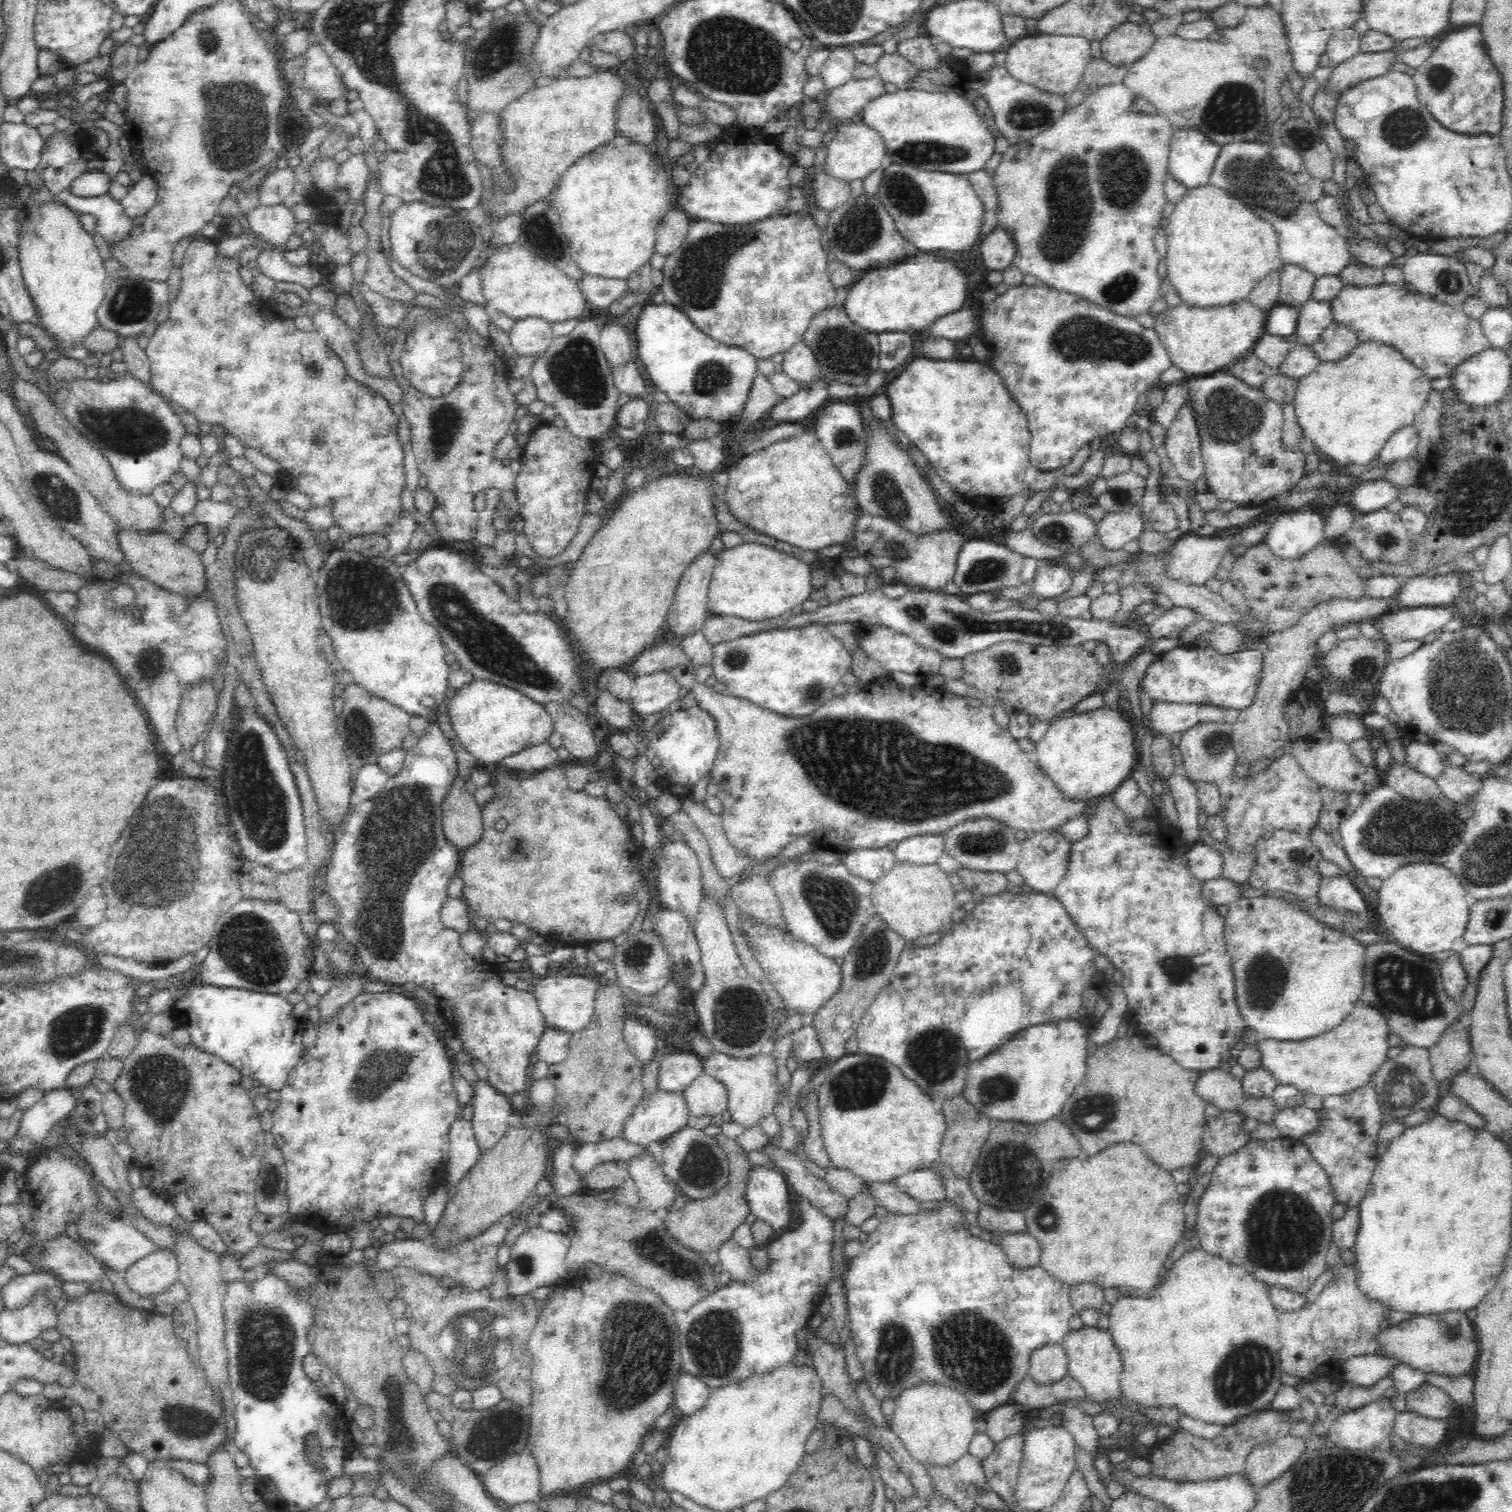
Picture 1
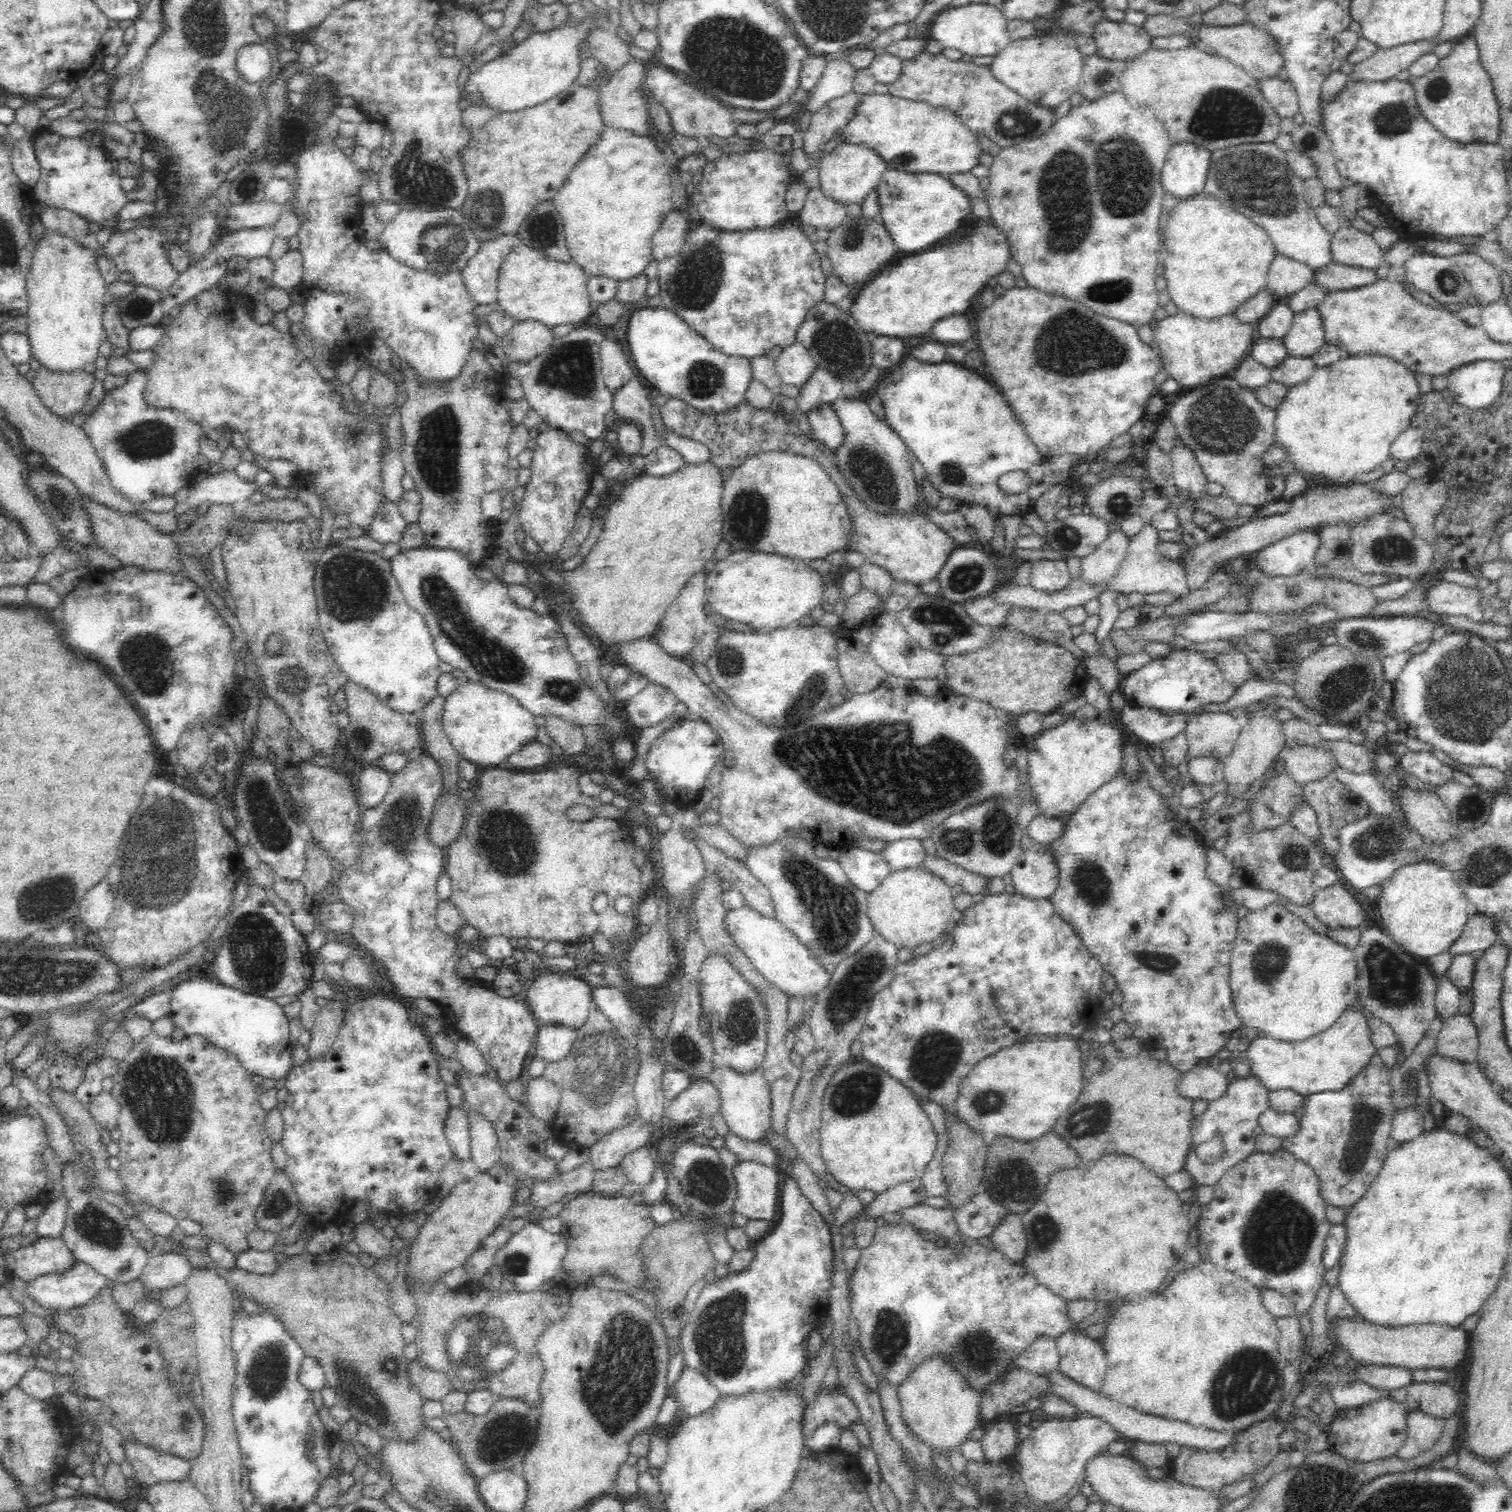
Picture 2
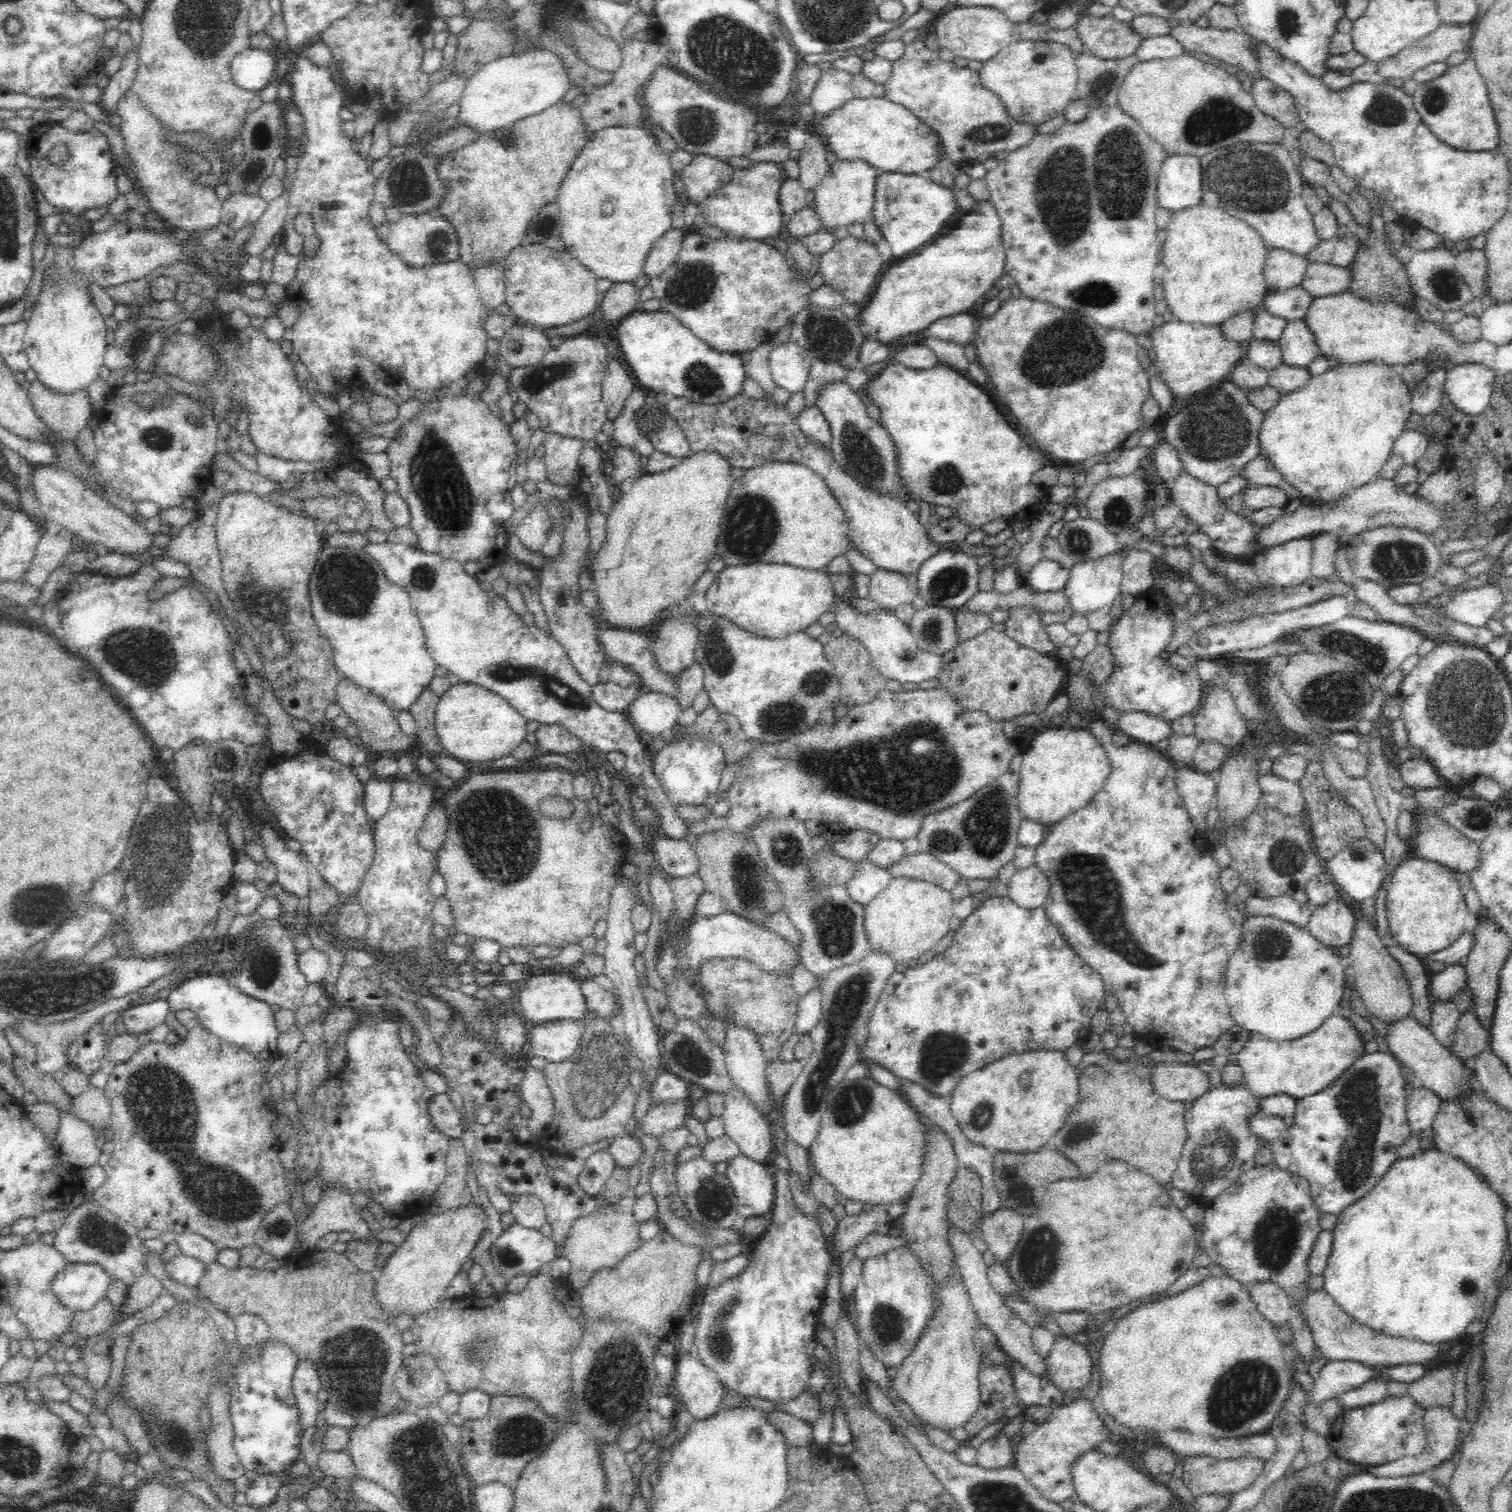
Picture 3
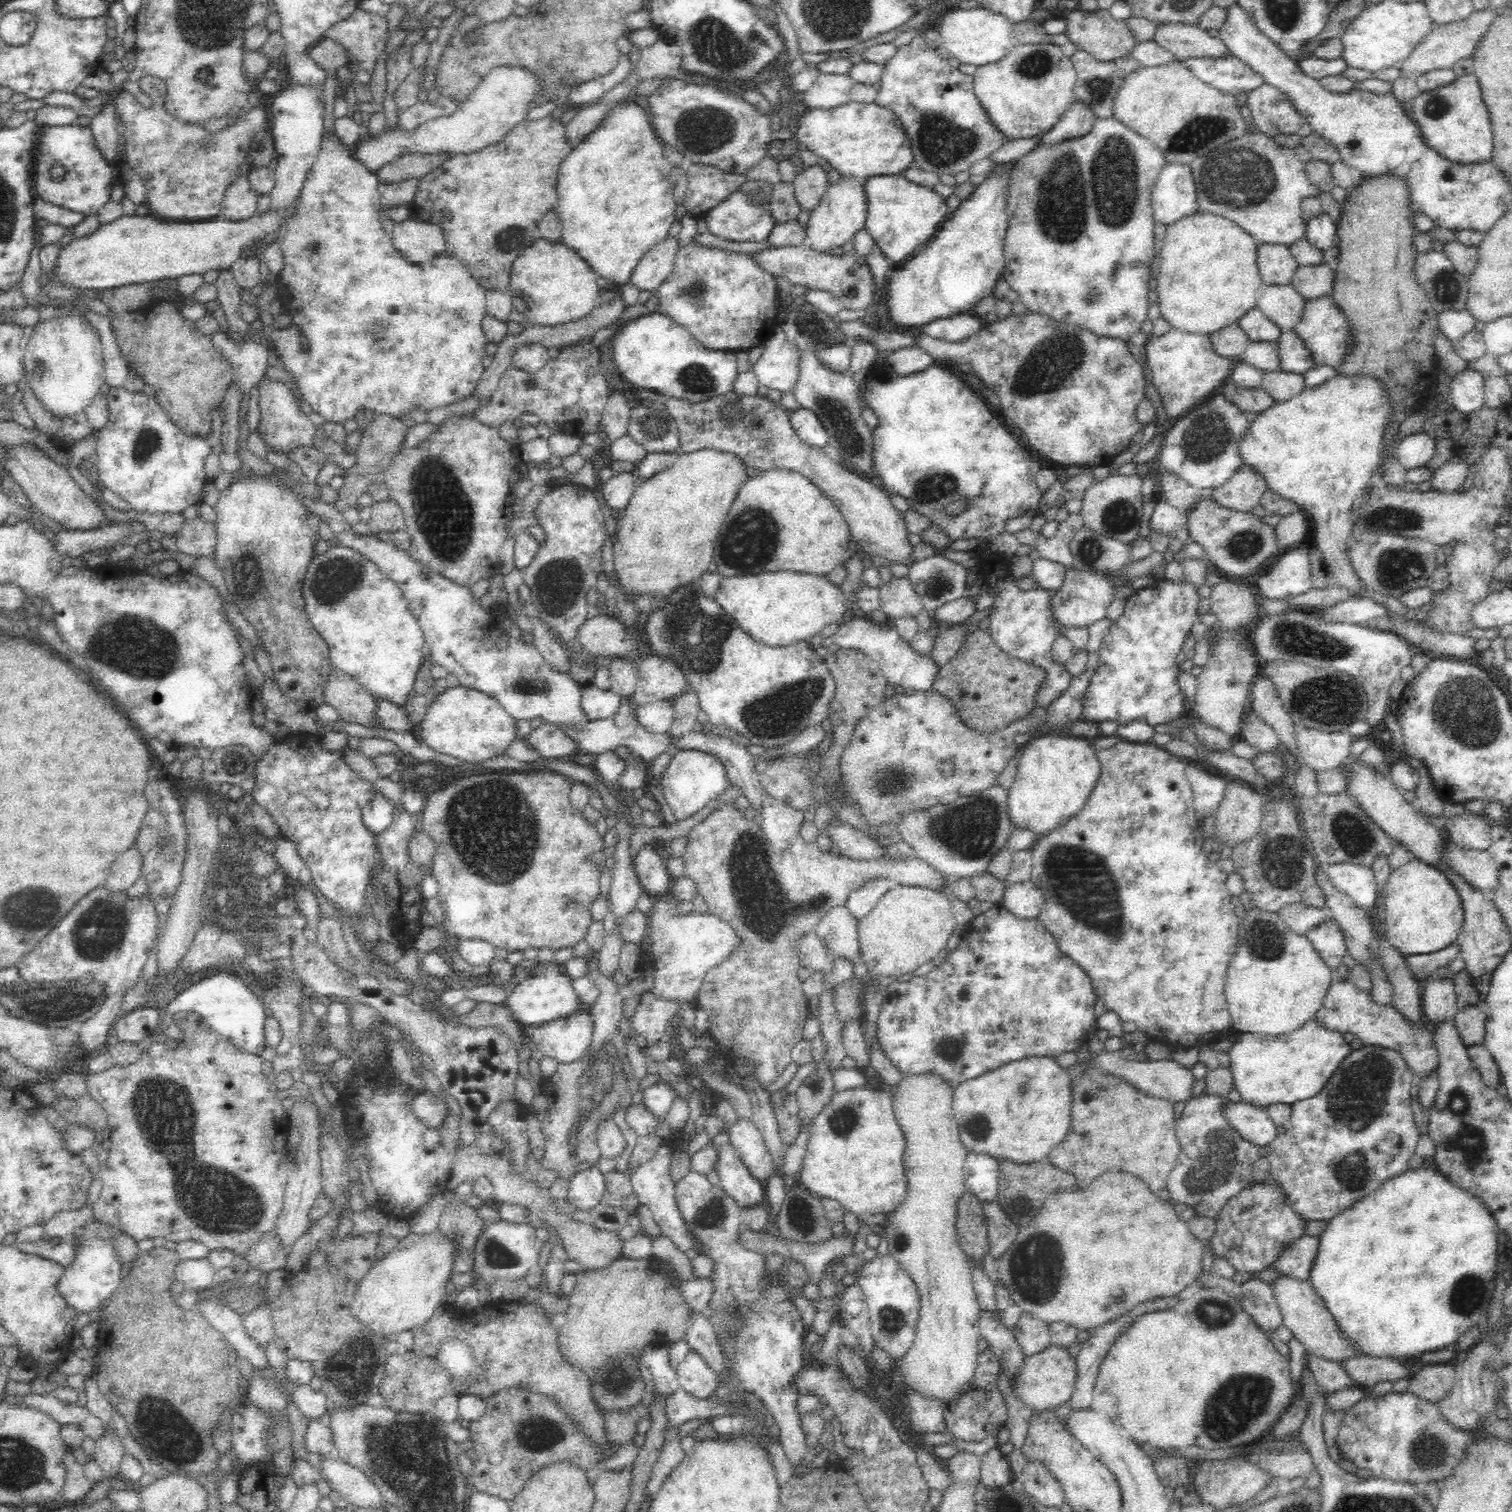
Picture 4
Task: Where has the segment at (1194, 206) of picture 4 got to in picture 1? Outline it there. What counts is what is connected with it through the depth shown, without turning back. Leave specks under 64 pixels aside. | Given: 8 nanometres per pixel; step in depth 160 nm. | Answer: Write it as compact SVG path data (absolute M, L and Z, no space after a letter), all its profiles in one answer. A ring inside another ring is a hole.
M1198 126L1175 128L1167 171L1186 188L1209 182L1221 144L1210 141Z

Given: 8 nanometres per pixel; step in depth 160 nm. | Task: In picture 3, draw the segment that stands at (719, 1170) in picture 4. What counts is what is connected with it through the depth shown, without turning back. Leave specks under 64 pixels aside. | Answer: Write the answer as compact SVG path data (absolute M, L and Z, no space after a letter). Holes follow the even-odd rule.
M746 1155L727 1161L726 1175L738 1198L737 1213L745 1219L769 1216L775 1202L775 1168Z

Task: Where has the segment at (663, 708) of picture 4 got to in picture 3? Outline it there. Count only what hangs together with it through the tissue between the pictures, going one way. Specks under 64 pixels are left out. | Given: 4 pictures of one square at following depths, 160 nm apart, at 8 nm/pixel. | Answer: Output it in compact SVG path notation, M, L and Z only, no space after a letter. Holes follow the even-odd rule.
M643 689L625 713L642 736L663 736L676 725L680 707L670 695Z

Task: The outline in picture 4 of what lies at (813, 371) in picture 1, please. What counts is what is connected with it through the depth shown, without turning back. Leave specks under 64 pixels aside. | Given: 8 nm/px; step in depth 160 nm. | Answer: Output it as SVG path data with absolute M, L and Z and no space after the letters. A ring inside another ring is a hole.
M782 326L776 327L751 363L759 385L782 393L792 392L802 373L801 354L802 351L788 340Z

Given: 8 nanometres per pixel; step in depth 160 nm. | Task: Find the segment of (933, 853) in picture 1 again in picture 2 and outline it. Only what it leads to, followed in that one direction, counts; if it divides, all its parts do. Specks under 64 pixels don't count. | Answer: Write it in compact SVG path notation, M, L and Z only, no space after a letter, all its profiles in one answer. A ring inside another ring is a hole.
M914 837L888 843L882 854L893 871L903 868L919 869L929 856L922 839Z

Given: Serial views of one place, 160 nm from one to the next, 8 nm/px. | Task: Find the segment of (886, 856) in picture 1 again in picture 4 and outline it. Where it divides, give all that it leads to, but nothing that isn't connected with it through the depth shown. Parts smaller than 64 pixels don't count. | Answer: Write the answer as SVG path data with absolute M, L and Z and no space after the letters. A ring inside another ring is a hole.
M875 878L869 880L855 888L847 896L846 907L860 920L870 912L870 909L876 904L876 901L892 886L893 884L884 878Z

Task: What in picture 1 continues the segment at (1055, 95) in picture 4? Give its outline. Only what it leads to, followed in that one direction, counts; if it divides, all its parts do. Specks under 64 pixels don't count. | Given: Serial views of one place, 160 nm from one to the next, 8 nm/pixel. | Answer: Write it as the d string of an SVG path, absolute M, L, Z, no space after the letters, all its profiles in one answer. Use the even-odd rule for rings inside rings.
M1031 34L1019 37L1007 50L1005 67L1018 80L1046 89L1047 92L1069 95L1076 89L1086 66L1094 58L1090 42L1090 39L1083 36Z

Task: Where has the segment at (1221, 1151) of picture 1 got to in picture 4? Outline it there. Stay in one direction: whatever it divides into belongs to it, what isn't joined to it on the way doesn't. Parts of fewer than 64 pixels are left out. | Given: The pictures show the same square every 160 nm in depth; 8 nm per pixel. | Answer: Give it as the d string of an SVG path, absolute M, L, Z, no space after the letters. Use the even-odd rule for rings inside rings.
M1219 1094L1196 1096L1192 1100L1185 1101L1185 1108L1177 1120L1175 1132L1180 1139L1181 1152L1176 1166L1167 1180L1167 1189L1170 1200L1174 1204L1186 1204L1194 1210L1196 1216L1213 1218L1226 1201L1230 1200L1232 1196L1236 1196L1246 1186L1250 1186L1253 1180L1254 1164L1261 1157L1258 1153L1259 1146L1244 1139L1231 1126L1229 1118L1225 1116L1224 1108L1230 1106L1232 1102L1230 1098L1219 1096Z

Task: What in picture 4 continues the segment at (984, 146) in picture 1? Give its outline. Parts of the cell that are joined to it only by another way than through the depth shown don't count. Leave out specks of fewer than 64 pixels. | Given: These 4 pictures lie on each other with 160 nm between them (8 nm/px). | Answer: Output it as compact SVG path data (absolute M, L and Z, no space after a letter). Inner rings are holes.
M851 101L830 110L810 109L806 114L801 112L797 123L799 140L817 156L828 161L842 176L856 176L866 180L872 176L901 175L914 166L913 143L905 130L905 122L893 110L875 101L870 104Z

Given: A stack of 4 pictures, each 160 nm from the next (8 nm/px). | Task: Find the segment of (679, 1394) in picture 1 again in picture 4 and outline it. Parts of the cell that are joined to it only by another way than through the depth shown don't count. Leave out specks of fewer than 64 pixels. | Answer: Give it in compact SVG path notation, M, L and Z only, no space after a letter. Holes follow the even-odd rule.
M693 1350L688 1352L684 1362L679 1364L676 1369L681 1389L694 1398L710 1398L714 1394L714 1390L718 1389L717 1374Z

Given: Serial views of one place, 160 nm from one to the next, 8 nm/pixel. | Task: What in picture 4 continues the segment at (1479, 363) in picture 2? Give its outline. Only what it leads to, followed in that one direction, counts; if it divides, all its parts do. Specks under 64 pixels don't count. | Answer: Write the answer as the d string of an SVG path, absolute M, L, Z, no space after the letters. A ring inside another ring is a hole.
M1478 370L1458 372L1448 382L1455 409L1464 414L1480 410L1485 405L1484 386L1485 377Z

